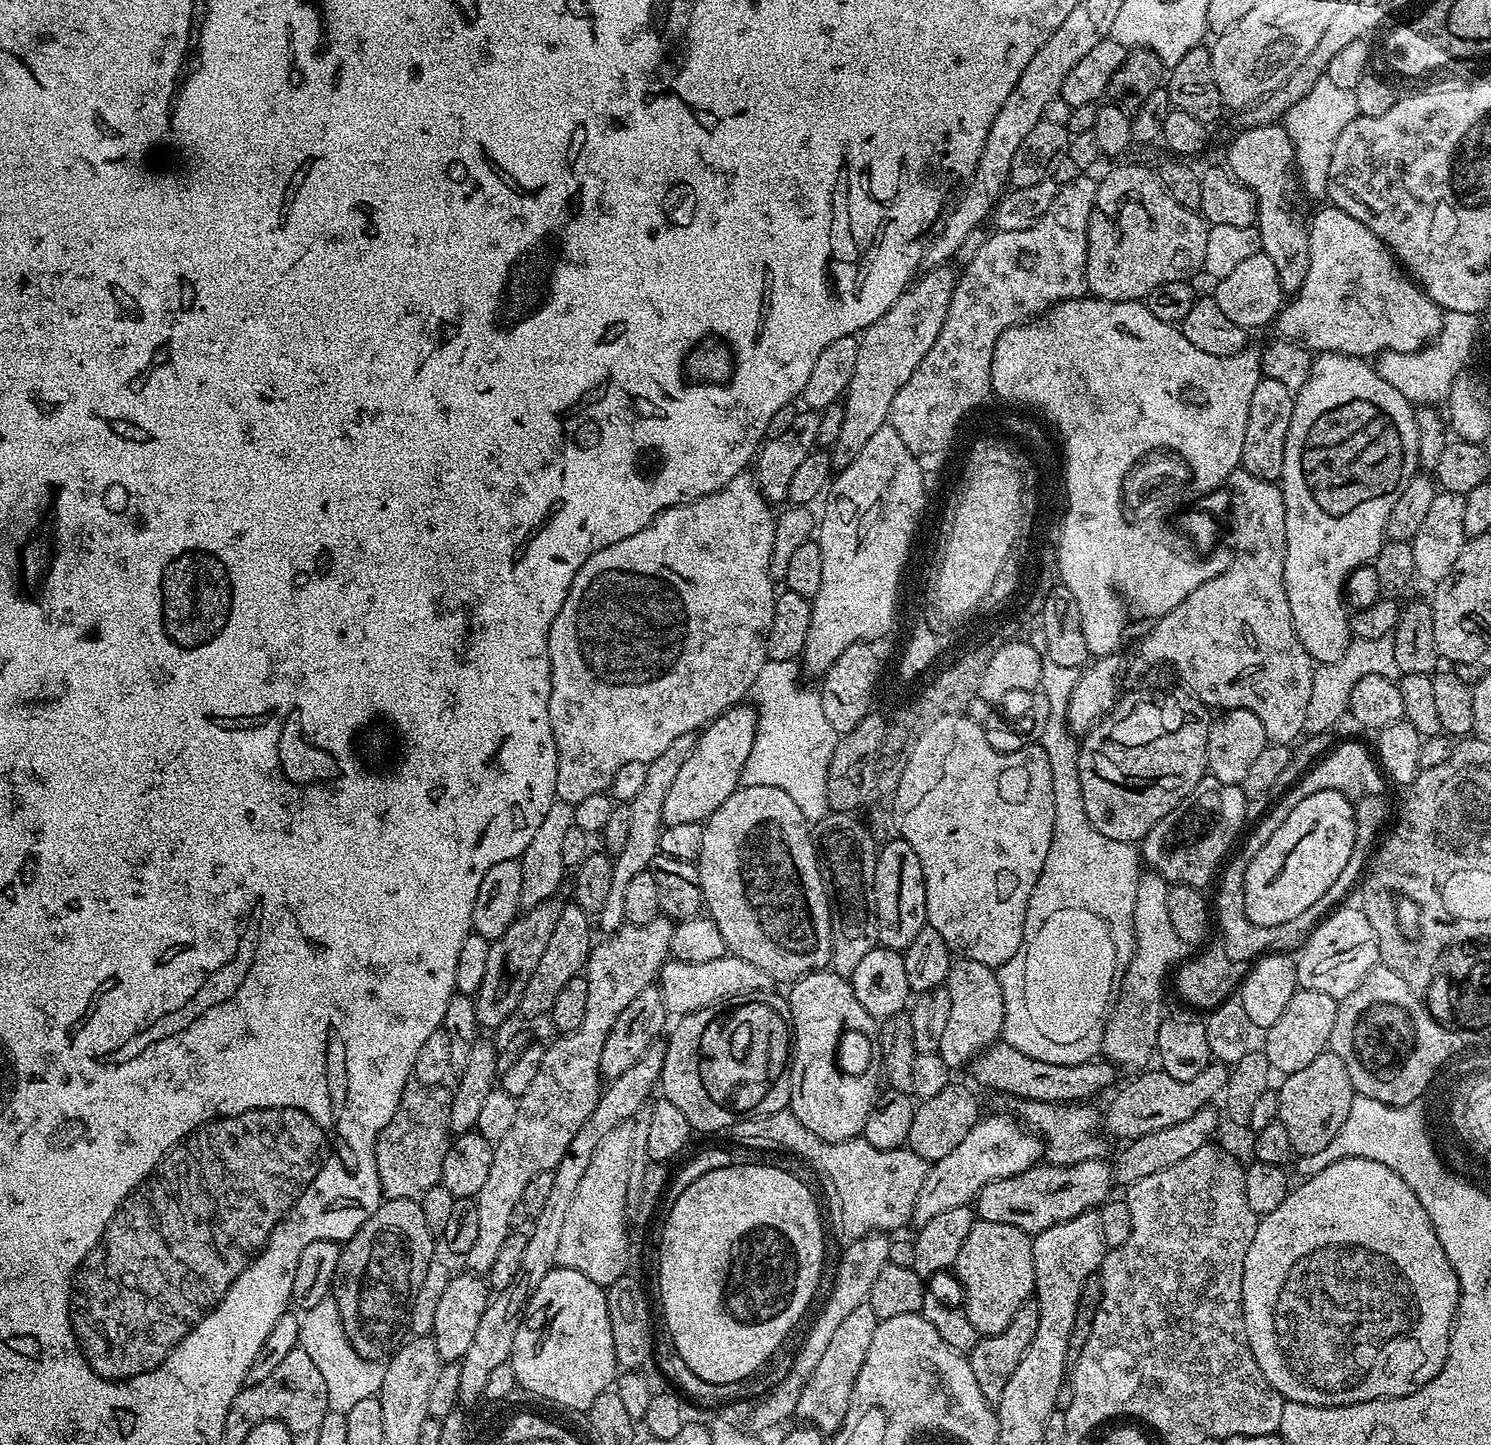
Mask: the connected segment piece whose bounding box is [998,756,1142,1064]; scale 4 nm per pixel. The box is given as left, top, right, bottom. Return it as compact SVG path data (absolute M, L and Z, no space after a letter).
M1068 756L1068 760L1050 760L1050 782L1054 786L1054 834L1050 842L1050 854L1046 854L1042 874L1028 899L1024 933L1022 934L1022 942L1018 946L1018 954L1014 954L1014 958L1010 958L1010 962L1006 962L998 969L1002 998L1004 999L1004 1031L1002 1036L1007 1044L1022 1050L1022 1054L1026 1054L1030 1058L1038 1058L1038 1062L1081 1064L1087 1060L1095 1060L1101 1055L1104 1047L1104 1023L1110 1011L1110 1003L1114 998L1114 989L1118 984L1118 973L1122 968L1120 948L1128 950L1134 945L1134 898L1138 894L1142 856L1136 844L1118 842L1114 838L1106 838L1106 834L1094 830L1094 826L1086 814L1086 806L1082 802L1082 782L1078 778L1078 762L1072 764L1072 756Z

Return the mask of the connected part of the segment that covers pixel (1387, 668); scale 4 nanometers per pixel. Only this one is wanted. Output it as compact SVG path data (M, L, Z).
M1391 636L1369 640L1349 639L1346 654L1342 654L1338 662L1316 664L1313 667L1310 706L1304 732L1316 736L1319 732L1334 727L1339 722L1340 715L1343 717L1348 711L1350 690L1354 690L1354 682L1358 682L1358 678L1366 678L1366 674L1382 674L1382 678L1399 681L1402 673L1398 670L1398 661L1394 659L1394 642Z

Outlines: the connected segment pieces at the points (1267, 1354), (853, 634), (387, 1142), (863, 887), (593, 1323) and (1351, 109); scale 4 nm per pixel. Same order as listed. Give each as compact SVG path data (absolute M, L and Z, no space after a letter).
M1344 1156L1338 1162L1326 1166L1326 1170L1299 1182L1301 1184L1297 1188L1295 1185L1289 1191L1286 1202L1282 1202L1278 1210L1270 1210L1270 1214L1259 1217L1254 1242L1250 1242L1250 1250L1244 1263L1242 1298L1246 1338L1258 1362L1258 1370L1262 1370L1268 1387L1278 1390L1278 1394L1285 1401L1293 1400L1310 1406L1342 1406L1393 1396L1409 1396L1410 1393L1417 1392L1419 1388L1426 1386L1426 1382L1430 1382L1430 1378L1439 1374L1446 1362L1460 1297L1460 1283L1450 1266L1446 1250L1442 1250L1442 1242L1438 1242L1438 1234L1430 1222L1430 1214L1426 1214L1414 1190L1410 1190L1410 1186L1398 1173L1390 1170L1390 1166L1374 1162L1370 1158Z
M891 426L880 428L862 446L858 458L835 473L823 501L824 517L818 520L822 586L811 601L810 634L806 634L802 657L807 671L822 674L842 650L884 636L884 624L892 616L896 568L912 532L912 516L926 508L924 480L926 473Z
M410 1082L402 1090L402 1098L398 1102L398 1110L394 1110L394 1118L386 1122L386 1126L376 1139L376 1165L380 1179L381 1193L389 1200L419 1201L436 1184L440 1183L442 1162L446 1158L446 1150L450 1143L450 1110L452 1109L452 1093L444 1084L418 1084Z
M829 811L828 815L815 821L814 843L832 906L832 962L830 968L839 976L851 978L854 969L861 964L864 955L870 954L870 950L878 947L878 926L874 906L874 866L878 845L869 834L866 824L854 822L844 812L834 811Z
M557 1266L538 1282L524 1308L518 1334L514 1334L510 1362L521 1389L584 1414L598 1394L613 1387L618 1365L610 1334L607 1297L601 1285L569 1268Z
M1327 78L1314 82L1314 86L1310 89L1310 94L1306 94L1306 98L1299 99L1298 102L1294 102L1294 106L1290 106L1290 110L1285 114L1282 121L1282 126L1286 130L1286 134L1290 138L1290 142L1294 146L1294 154L1296 155L1296 162L1294 165L1295 171L1298 173L1298 182L1304 186L1305 192L1314 200L1322 200L1318 202L1324 202L1328 200L1328 187L1330 186L1330 157L1334 155L1334 145L1338 142L1338 137L1341 136L1343 128L1350 126L1350 122L1354 122L1354 118L1357 116L1356 99L1354 94L1350 90L1341 90L1335 82L1330 82Z

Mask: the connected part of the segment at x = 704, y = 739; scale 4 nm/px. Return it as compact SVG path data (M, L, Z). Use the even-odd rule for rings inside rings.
M748 702L728 708L722 715L708 721L703 731L696 736L696 745L690 758L686 758L682 771L674 777L674 786L670 786L670 792L666 794L666 802L662 805L665 825L701 823L741 787L746 758L750 756L755 733L756 709Z

